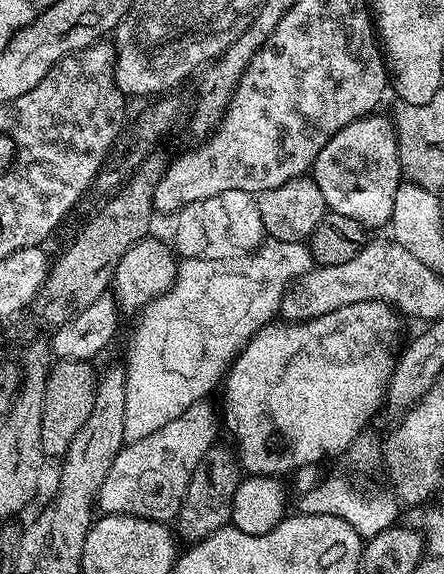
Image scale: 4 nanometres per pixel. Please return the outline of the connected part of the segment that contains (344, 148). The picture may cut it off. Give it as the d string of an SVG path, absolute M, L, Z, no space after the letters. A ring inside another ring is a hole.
M378 116L362 117L358 121L348 123L348 127L341 129L324 147L324 151L316 155L312 166L313 179L324 195L327 210L348 215L348 219L356 219L367 227L389 226L390 216L396 203L396 191L403 180L402 164L398 158L398 141L394 138L391 118Z

